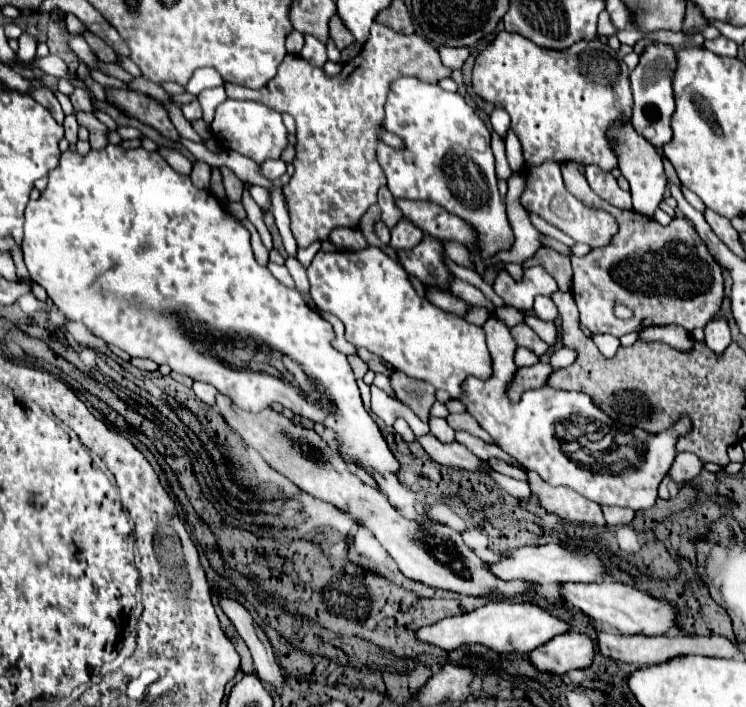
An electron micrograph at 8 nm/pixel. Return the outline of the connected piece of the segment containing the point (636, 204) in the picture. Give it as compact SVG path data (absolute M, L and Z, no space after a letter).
M632 121L614 123L608 129L606 137L608 137L610 145L612 145L612 151L618 157L618 169L620 169L620 173L630 183L633 209L638 213L653 217L659 203L663 200L663 195L667 188L666 185L668 185L668 179L666 179L666 173L664 173L664 165L662 165L662 157L658 155L656 147L652 147L644 137L640 137L634 131Z

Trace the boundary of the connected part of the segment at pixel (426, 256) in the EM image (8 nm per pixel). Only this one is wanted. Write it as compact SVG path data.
M424 237L420 245L408 251L398 251L398 263L406 269L408 275L418 277L422 283L436 283L448 287L448 279L452 277L452 273L444 265L442 257L442 241L436 241L434 237Z

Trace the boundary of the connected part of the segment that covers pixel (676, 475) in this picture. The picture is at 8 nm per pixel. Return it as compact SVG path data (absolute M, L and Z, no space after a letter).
M678 453L674 459L674 465L670 469L670 475L676 483L688 483L692 481L696 475L700 475L700 471L704 469L704 463L692 455L692 453Z

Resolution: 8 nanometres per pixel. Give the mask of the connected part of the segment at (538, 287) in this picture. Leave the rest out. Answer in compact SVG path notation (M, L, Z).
M540 265L524 269L522 281L514 281L512 275L506 269L502 269L496 275L492 289L496 295L500 295L508 305L516 307L518 311L530 311L532 301L538 293L558 291L554 277Z

